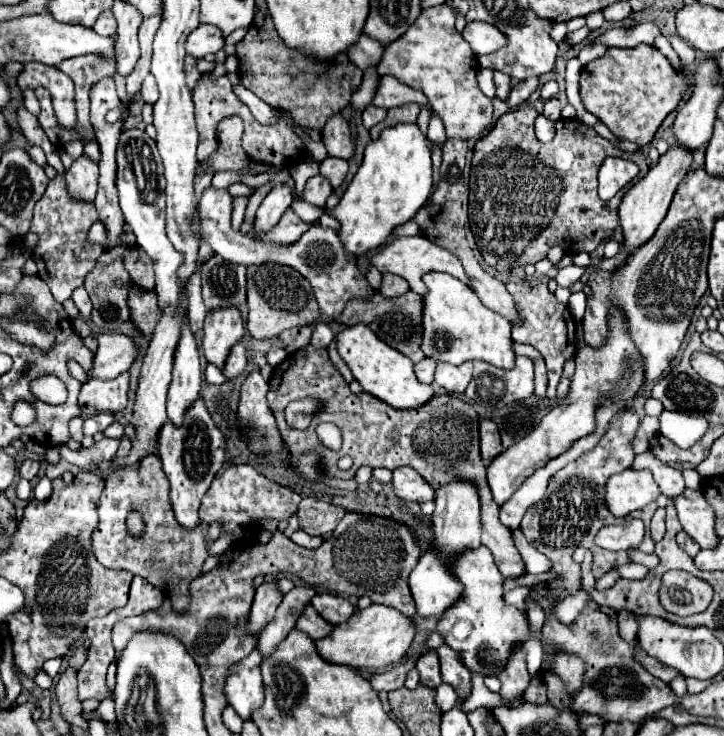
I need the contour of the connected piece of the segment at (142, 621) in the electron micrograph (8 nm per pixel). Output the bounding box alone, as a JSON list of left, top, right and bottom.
[112,614,148,654]

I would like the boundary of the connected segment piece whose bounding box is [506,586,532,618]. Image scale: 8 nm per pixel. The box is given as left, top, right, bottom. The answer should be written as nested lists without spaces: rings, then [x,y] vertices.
[[[519,586],[517,588],[514,588],[514,590],[508,590],[506,592],[506,602],[508,604],[512,604],[512,606],[516,606],[517,608],[520,608],[520,611],[526,616],[527,613],[525,612],[525,597],[527,596],[527,592],[529,592],[532,589],[532,587],[529,586]]]

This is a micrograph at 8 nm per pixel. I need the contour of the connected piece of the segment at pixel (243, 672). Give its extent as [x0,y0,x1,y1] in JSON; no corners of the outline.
[224,650,264,720]

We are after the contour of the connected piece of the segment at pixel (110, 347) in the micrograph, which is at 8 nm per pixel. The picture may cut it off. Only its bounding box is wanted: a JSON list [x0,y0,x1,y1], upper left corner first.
[72,316,140,380]

